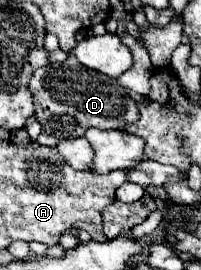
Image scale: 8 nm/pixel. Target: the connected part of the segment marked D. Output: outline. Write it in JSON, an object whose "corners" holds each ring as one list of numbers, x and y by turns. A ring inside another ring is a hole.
{"corners":[[72,56,62,64,38,68,28,90,34,96,34,116,42,126,42,132,52,134,58,140,80,138,88,128,120,130,124,124,138,120,136,102,126,94,126,88,108,76,84,68]]}

